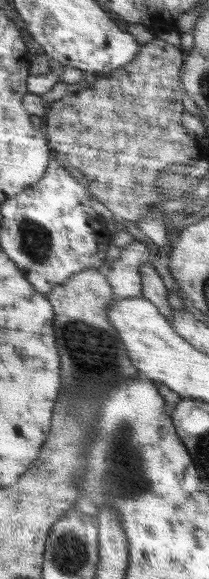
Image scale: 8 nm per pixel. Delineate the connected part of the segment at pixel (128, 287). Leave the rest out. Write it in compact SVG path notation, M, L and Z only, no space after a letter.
M135 240L121 248L114 262L106 263L102 272L115 296L120 299L142 297L140 267L149 262L149 254L146 244Z

